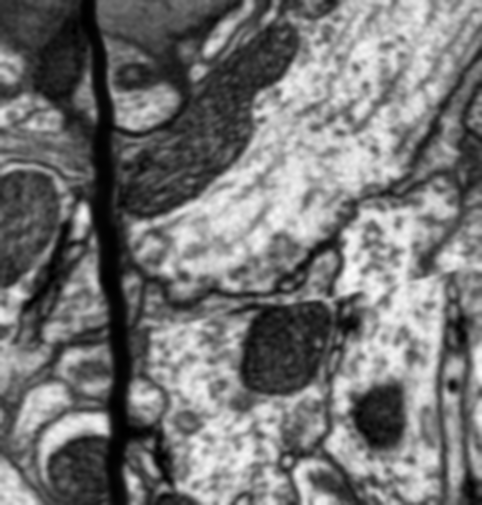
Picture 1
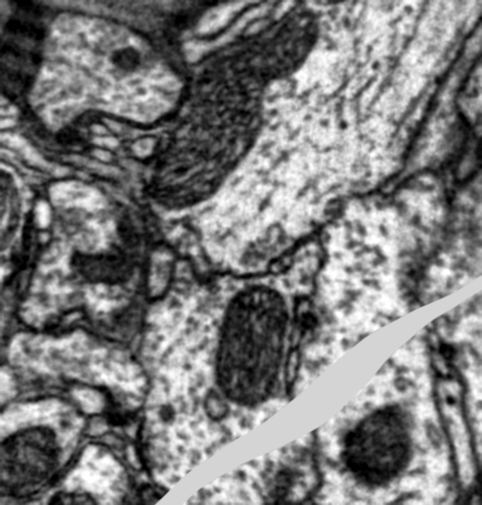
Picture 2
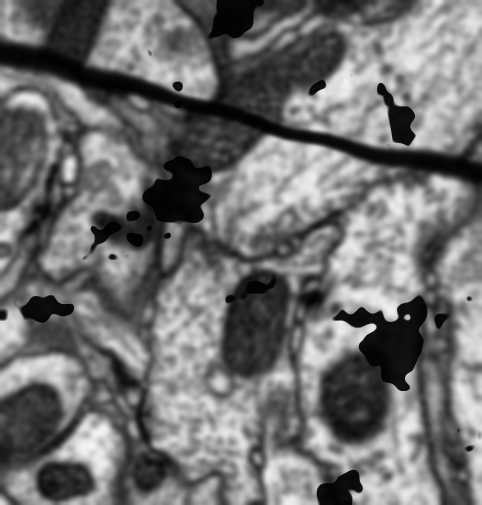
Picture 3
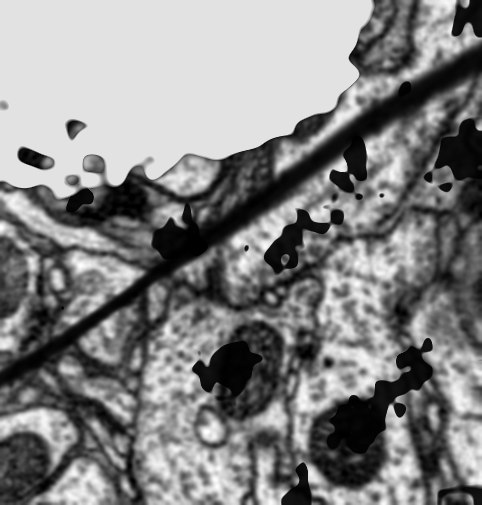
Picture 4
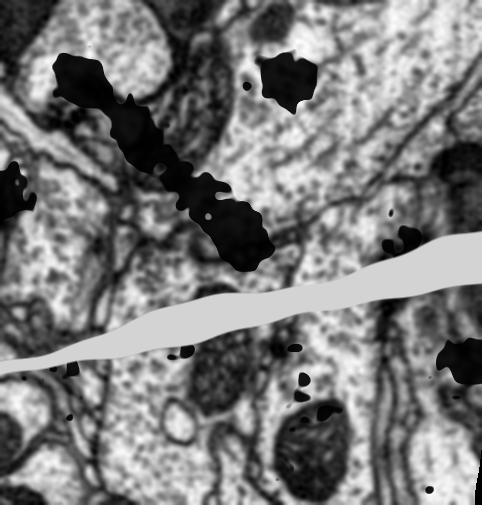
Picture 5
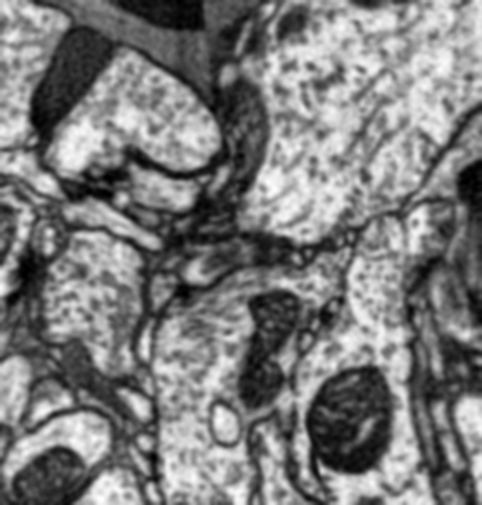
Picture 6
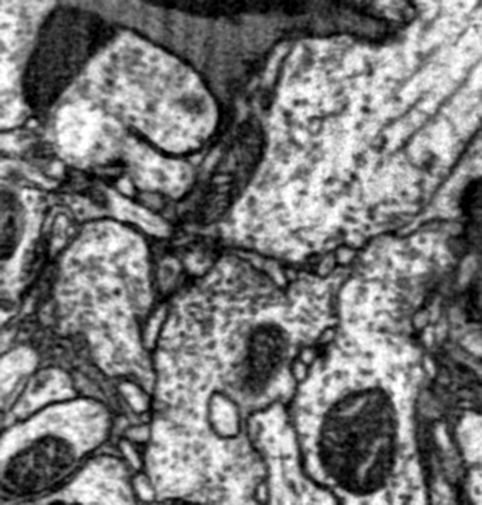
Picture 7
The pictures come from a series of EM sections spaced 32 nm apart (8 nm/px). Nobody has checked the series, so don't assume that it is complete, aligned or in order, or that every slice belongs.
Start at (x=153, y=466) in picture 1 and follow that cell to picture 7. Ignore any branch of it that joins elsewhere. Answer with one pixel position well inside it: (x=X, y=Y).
(x=144, y=491)

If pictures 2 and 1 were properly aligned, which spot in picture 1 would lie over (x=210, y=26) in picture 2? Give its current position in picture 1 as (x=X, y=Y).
(x=213, y=47)

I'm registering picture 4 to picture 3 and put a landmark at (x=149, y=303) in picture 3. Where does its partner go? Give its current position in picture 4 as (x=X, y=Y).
(x=137, y=354)

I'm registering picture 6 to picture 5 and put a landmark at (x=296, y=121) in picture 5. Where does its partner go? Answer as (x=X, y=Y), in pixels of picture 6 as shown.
(x=334, y=125)

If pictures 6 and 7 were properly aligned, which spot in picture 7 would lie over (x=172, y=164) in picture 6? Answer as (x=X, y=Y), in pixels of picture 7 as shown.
(x=166, y=142)

